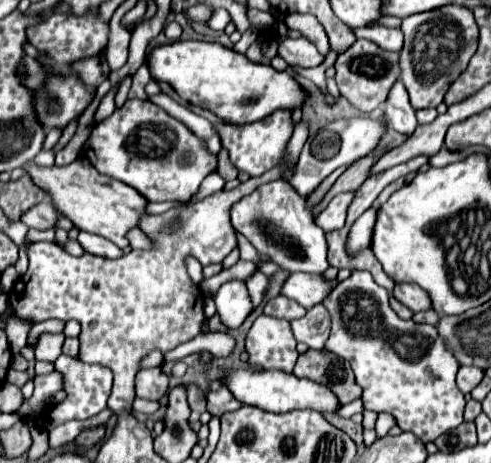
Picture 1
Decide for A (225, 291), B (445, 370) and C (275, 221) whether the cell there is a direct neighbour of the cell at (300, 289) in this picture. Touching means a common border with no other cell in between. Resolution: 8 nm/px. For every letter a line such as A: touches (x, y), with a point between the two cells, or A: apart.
A: apart
B: touches (331, 292)
C: touches (306, 272)

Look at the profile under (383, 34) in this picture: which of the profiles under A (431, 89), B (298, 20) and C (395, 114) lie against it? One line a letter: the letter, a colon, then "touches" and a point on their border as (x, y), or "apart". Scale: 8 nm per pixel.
A: touches (403, 38)
B: apart
C: apart

